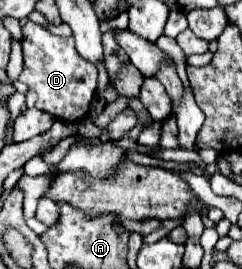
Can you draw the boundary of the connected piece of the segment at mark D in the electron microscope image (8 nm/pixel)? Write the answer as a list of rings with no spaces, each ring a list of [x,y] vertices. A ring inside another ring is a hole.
[[[22,18],[20,26],[24,32],[24,70],[18,80],[38,94],[36,108],[52,114],[54,118],[60,118],[62,122],[82,122],[88,116],[92,100],[96,96],[96,66],[84,62],[84,58],[76,52],[72,38],[54,36],[28,18]]]

